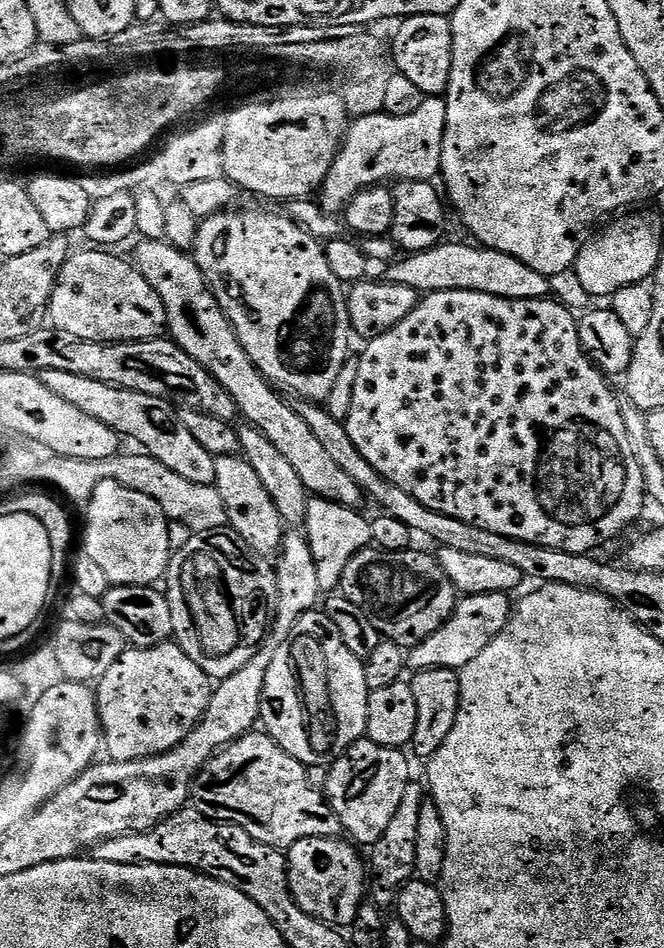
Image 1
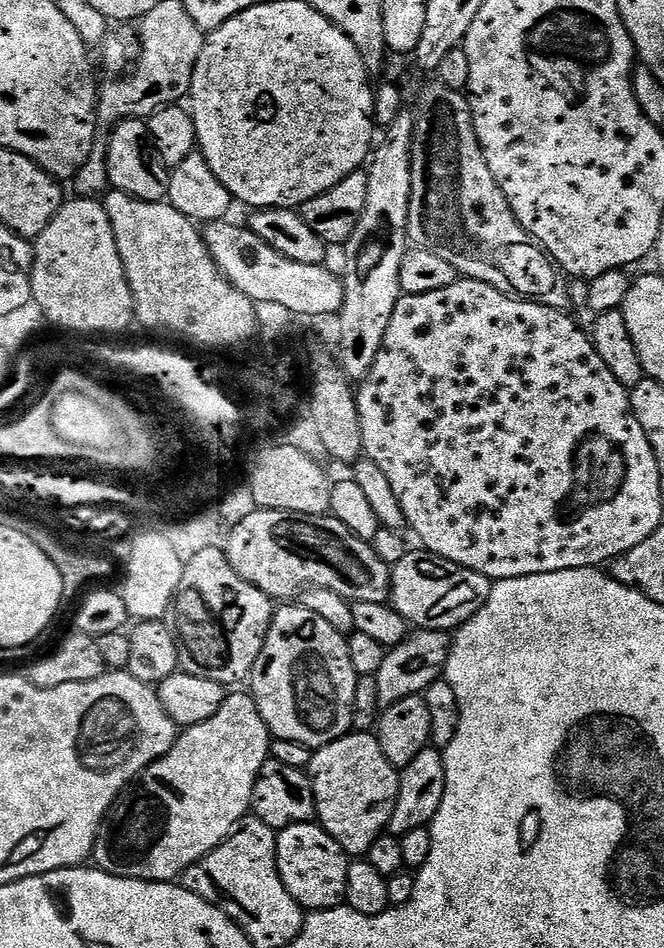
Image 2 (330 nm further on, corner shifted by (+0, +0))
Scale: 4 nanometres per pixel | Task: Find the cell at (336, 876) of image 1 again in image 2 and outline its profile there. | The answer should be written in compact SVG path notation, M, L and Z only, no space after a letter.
M319 823L295 824L279 829L276 838L276 861L286 890L290 890L301 908L338 908L345 903L346 874L350 857Z

